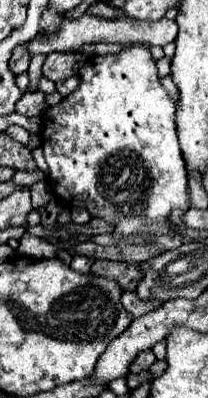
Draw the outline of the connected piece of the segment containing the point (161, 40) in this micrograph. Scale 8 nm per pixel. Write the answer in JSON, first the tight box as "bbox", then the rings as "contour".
{"bbox":[29,16,177,56],"contour":[[[81,16],[81,20],[69,20],[63,18],[61,28],[55,36],[35,36],[29,42],[31,56],[35,54],[49,54],[49,52],[67,52],[67,50],[79,50],[85,44],[93,42],[117,42],[117,44],[147,44],[147,46],[165,46],[177,38],[177,24],[175,20],[159,20],[159,22],[143,22],[143,20],[131,20],[131,18],[115,18],[115,20],[103,20],[95,16]]]}

